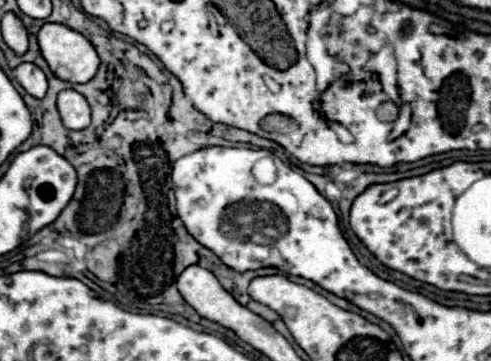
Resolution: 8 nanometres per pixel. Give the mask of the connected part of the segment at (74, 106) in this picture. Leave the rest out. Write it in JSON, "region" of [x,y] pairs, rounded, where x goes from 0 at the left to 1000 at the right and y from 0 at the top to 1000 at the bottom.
{"region":[[[126,249],[118,260],[118,310],[138,360],[171,360],[183,349],[183,294],[151,249]]]}

